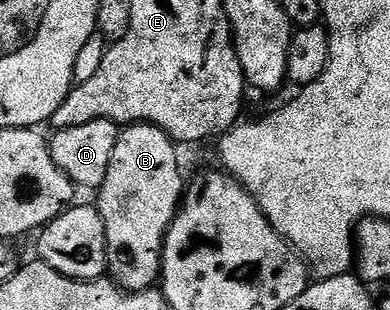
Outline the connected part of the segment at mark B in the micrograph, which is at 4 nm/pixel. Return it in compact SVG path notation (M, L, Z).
M152 124L127 125L114 146L106 182L98 189L100 197L94 200L106 230L107 275L126 292L146 292L159 281L164 236L186 191L176 148L161 128Z

